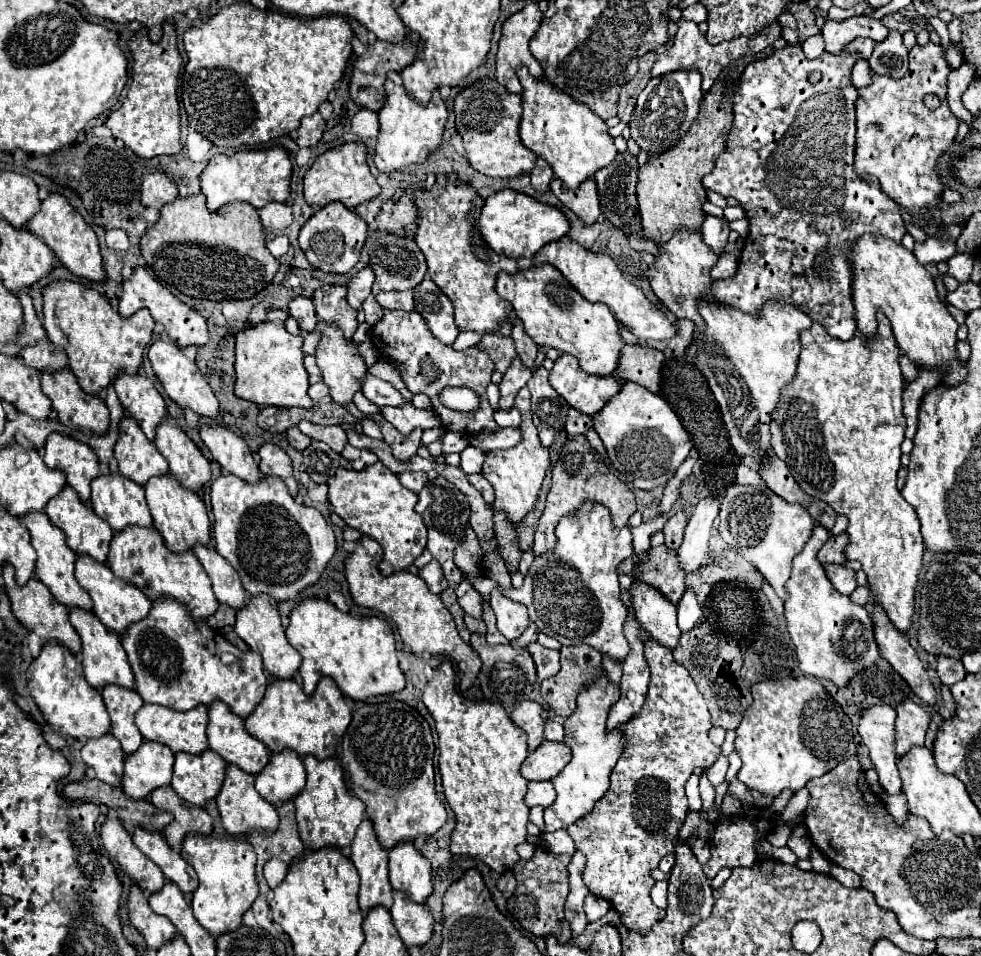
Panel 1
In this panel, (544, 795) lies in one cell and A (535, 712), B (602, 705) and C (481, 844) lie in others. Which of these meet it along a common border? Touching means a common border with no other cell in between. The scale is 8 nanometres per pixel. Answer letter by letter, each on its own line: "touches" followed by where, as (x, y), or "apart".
A: apart
B: touches (555, 794)
C: touches (524, 796)

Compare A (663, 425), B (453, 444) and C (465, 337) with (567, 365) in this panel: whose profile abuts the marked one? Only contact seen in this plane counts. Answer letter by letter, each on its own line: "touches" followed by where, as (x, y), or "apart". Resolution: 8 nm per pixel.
A: touches (609, 400)
B: apart
C: apart

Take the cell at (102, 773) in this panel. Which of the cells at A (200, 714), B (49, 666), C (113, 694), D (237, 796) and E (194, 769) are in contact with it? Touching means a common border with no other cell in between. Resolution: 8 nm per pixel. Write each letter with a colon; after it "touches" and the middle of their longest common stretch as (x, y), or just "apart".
A: apart
B: touches (97, 737)
C: touches (119, 743)
D: apart
E: apart

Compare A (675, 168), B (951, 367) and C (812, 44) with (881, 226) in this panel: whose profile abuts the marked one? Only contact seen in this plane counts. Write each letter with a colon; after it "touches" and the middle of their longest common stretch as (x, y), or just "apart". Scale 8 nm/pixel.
A: touches (730, 126)
B: touches (853, 301)
C: touches (807, 56)

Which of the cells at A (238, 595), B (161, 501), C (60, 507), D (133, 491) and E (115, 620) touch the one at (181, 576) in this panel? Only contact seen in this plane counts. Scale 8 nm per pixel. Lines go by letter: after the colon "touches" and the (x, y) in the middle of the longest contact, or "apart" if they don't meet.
A: touches (207, 575)
B: touches (166, 545)
C: touches (109, 547)
D: touches (133, 525)
E: touches (128, 581)

